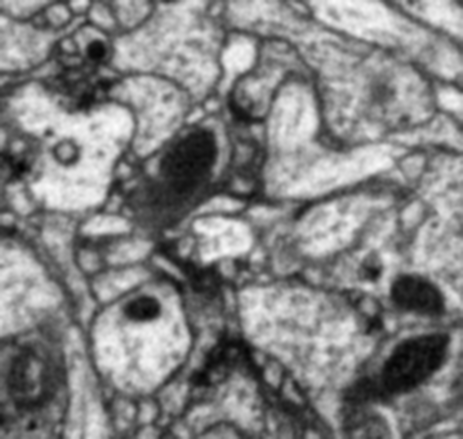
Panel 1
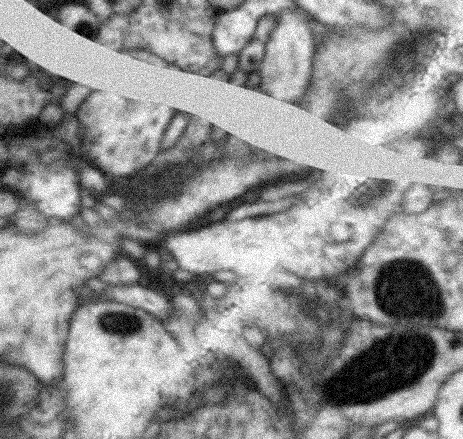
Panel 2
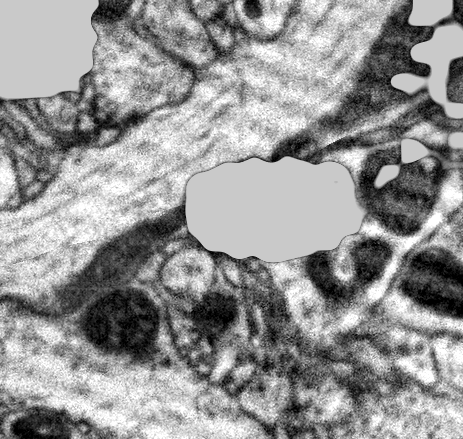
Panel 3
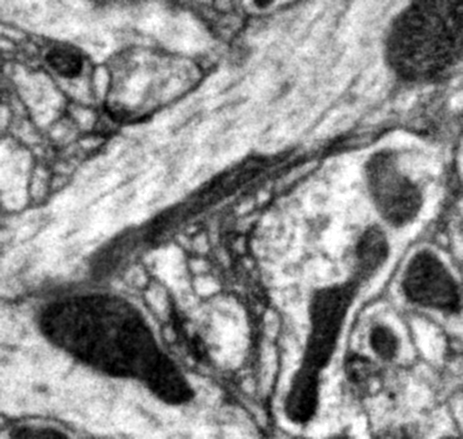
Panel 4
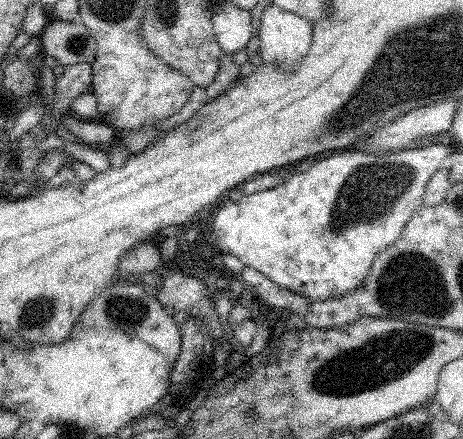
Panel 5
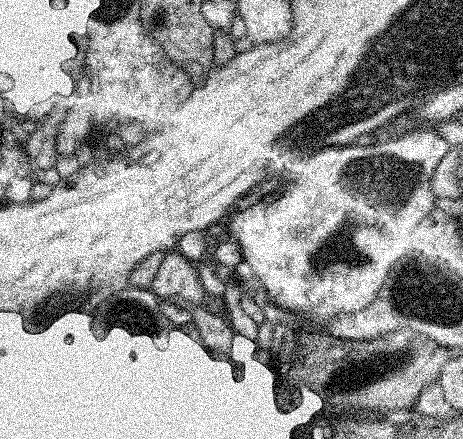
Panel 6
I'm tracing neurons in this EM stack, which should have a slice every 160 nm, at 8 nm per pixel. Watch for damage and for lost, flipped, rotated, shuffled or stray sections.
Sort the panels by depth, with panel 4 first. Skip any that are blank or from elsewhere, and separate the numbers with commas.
4, 3, 6, 5, 2, 1

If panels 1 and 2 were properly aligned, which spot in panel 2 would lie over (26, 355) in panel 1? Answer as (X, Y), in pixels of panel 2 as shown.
(4, 370)

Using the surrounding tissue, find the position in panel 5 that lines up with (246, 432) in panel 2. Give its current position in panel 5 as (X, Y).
(245, 428)

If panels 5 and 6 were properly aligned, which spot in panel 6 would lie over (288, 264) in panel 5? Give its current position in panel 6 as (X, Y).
(297, 267)

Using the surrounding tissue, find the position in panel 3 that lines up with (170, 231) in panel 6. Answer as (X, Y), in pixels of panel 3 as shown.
(172, 223)

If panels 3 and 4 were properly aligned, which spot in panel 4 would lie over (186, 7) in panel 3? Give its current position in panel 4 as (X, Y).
(197, 2)

